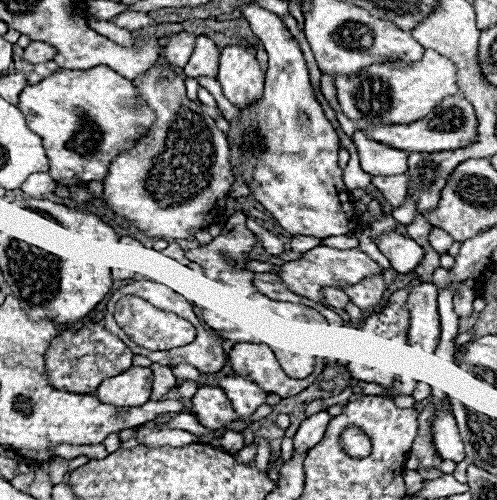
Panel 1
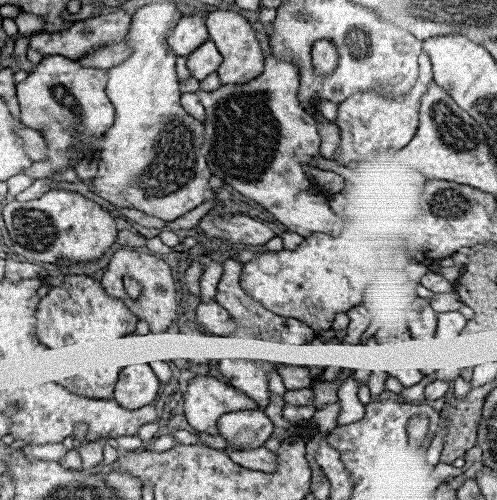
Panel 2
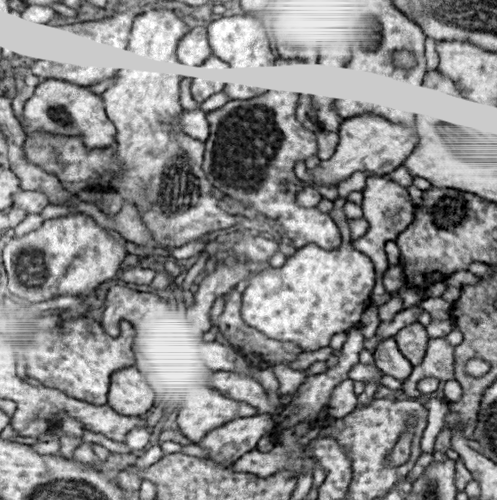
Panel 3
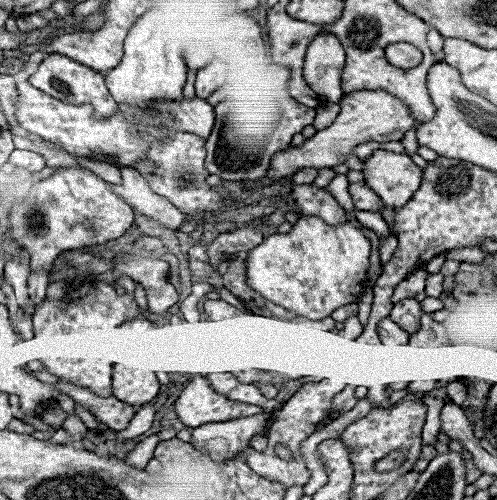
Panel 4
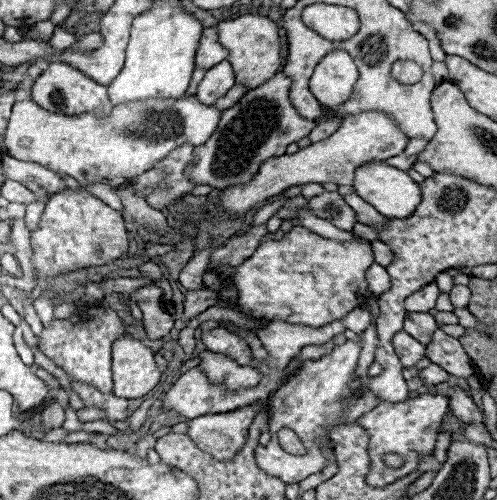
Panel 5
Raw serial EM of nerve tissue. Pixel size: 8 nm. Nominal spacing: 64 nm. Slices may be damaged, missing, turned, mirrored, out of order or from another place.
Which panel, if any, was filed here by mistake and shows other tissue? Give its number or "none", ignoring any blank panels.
none

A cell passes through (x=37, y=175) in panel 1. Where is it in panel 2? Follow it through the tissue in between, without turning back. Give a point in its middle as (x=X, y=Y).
(x=17, y=185)

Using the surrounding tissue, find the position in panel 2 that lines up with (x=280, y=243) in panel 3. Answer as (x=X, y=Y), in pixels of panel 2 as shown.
(x=279, y=229)

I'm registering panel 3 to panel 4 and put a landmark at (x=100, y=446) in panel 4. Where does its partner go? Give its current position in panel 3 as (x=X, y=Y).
(x=97, y=456)

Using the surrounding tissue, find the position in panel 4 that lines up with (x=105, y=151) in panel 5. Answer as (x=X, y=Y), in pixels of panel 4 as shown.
(x=109, y=133)

